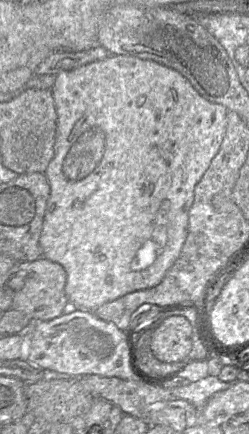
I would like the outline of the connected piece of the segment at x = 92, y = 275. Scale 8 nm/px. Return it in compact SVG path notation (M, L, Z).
M110 55L104 60L60 72L56 75L51 92L56 108L57 127L54 157L44 172L50 194L39 244L42 257L60 264L66 272L65 294L69 306L94 311L128 293L158 285L178 258L188 233L189 210L194 201L195 186L220 149L226 133L228 109L202 97L176 70L155 61L127 55Z

